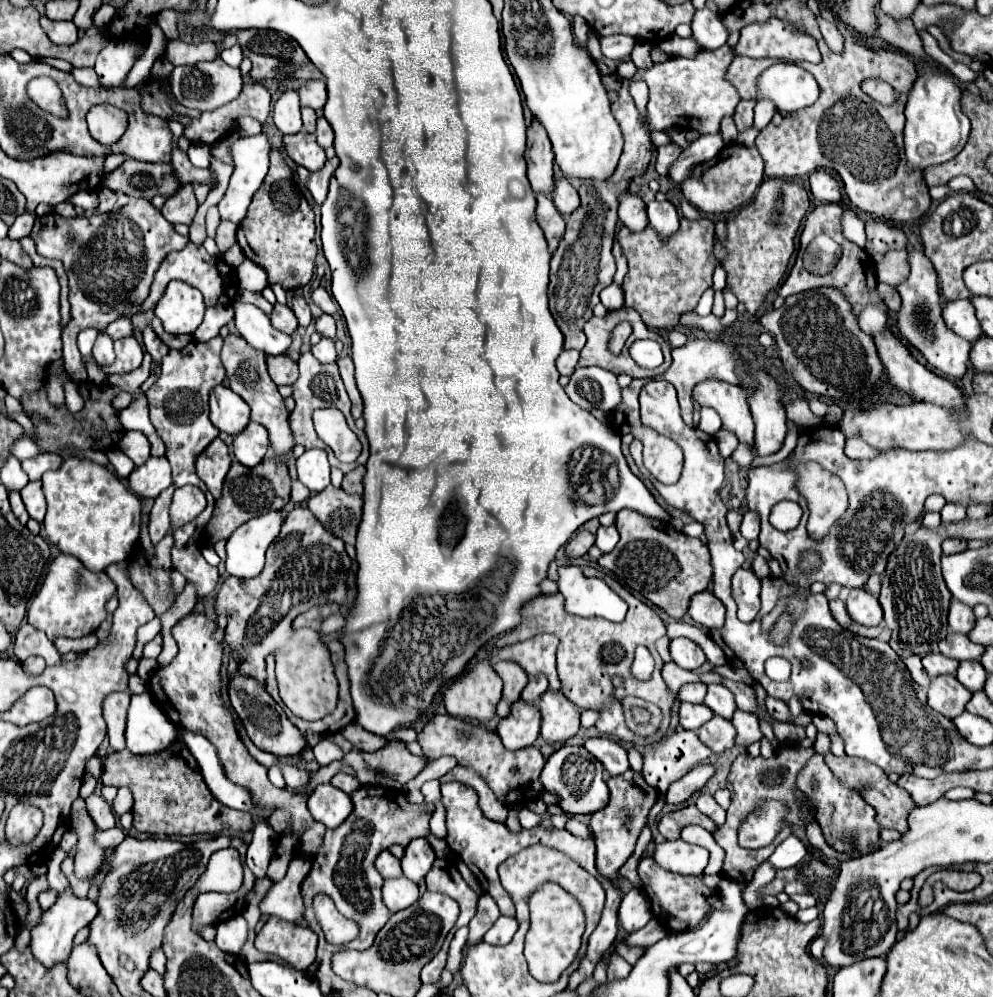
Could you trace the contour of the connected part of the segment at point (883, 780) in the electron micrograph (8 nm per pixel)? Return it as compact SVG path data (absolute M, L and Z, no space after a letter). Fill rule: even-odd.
M831 752L825 754L825 764L831 768L831 772L837 776L837 780L843 786L847 786L851 790L857 790L865 798L865 802L871 804L877 810L877 822L881 824L881 828L893 828L901 834L907 830L907 816L917 804L913 802L913 798L909 796L907 790L903 790L901 786L889 782L887 774L881 768L877 768L877 766L865 762L865 760L859 760L859 758L835 756Z

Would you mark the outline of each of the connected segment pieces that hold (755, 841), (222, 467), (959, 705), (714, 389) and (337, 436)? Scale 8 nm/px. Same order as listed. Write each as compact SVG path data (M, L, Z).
M765 802L759 810L755 810L747 820L743 820L739 828L739 842L745 848L763 848L773 842L777 832L781 830L781 822L787 814L787 808L781 802Z
M215 438L197 458L197 474L207 484L209 492L215 498L221 498L223 480L231 468L231 456L229 448L221 438Z
M937 676L931 678L931 686L927 690L929 706L941 712L945 718L953 720L965 712L965 704L971 700L971 692L957 682L955 676Z
M705 380L695 386L693 400L699 406L713 408L721 416L722 428L733 432L739 442L747 444L755 452L753 446L755 422L747 404L747 394L741 386Z
M323 408L313 412L313 424L319 438L335 452L341 462L355 462L361 454L361 442L347 426L345 416L337 408Z

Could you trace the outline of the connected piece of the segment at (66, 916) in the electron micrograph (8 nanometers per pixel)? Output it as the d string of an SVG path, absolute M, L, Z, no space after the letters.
M71 888L59 892L57 902L43 912L39 924L31 930L31 952L35 956L37 962L41 962L45 968L53 968L59 962L67 962L69 954L71 954L71 946L73 946L73 938L77 934L77 930L81 930L83 926L87 926L95 916L97 916L97 904L91 902L89 898L77 898Z

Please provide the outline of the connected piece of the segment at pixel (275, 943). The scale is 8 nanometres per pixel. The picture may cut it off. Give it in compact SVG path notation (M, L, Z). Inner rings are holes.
M271 916L257 932L255 948L263 954L273 954L285 960L295 970L307 970L315 962L317 934L309 928Z

